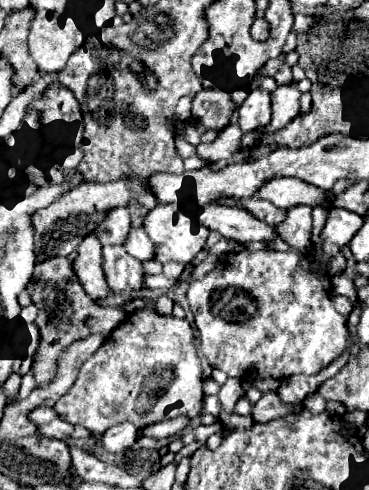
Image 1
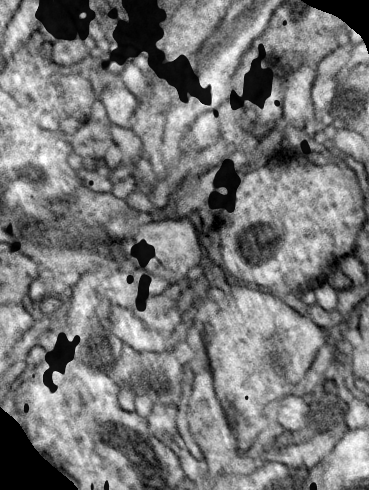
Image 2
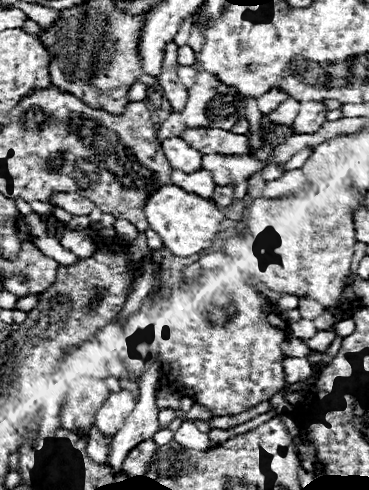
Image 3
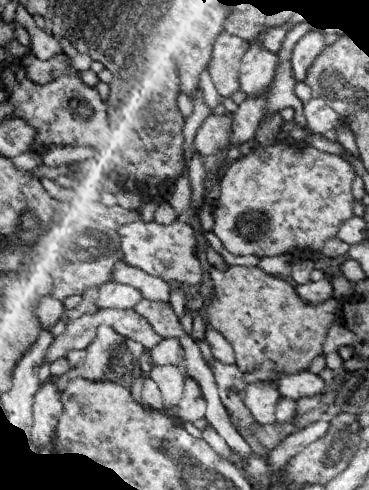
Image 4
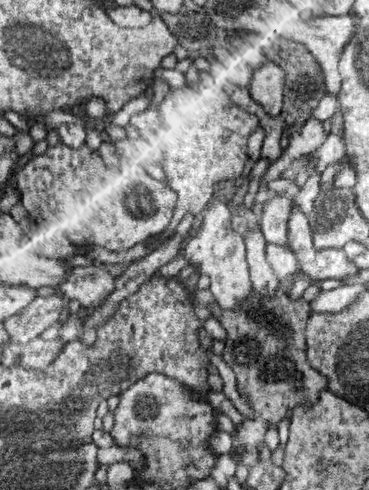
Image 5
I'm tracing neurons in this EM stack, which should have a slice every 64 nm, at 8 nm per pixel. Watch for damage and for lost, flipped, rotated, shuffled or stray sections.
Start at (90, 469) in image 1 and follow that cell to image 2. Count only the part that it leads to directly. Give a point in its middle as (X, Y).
(307, 454)

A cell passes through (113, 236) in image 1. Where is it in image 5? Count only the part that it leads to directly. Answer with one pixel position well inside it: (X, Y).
(284, 264)

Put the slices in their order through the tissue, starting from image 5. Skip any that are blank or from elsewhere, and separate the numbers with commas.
5, 4, 3, 2, 1

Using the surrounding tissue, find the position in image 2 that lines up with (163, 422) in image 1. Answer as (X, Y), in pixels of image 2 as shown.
(312, 370)

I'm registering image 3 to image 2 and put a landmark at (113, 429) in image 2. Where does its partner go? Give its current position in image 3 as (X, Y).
(291, 69)

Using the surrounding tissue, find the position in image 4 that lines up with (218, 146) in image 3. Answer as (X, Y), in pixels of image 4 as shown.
(145, 325)

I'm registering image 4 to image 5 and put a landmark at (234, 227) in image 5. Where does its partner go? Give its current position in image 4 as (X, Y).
(171, 281)

